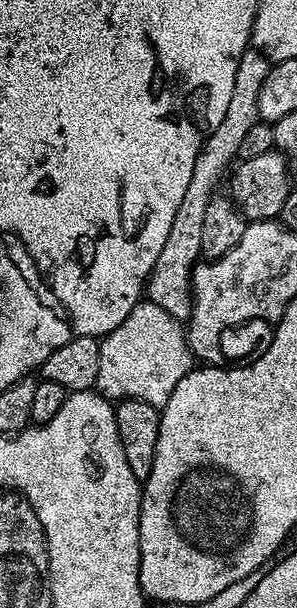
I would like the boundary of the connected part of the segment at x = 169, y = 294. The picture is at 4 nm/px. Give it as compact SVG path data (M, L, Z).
M253 47L246 49L240 57L237 65L236 84L224 120L217 126L205 142L202 143L201 151L197 154L195 168L192 169L192 178L188 183L187 192L184 193L180 206L176 209L175 220L172 221L171 232L168 240L164 241L164 247L160 251L152 273L146 282L147 300L162 307L176 320L189 320L193 292L190 279L193 275L194 265L201 258L202 246L200 245L201 230L204 225L205 210L211 203L211 197L215 195L222 173L231 166L230 161L241 152L244 137L252 125L259 122L258 103L260 85L264 83L271 63L265 55Z

